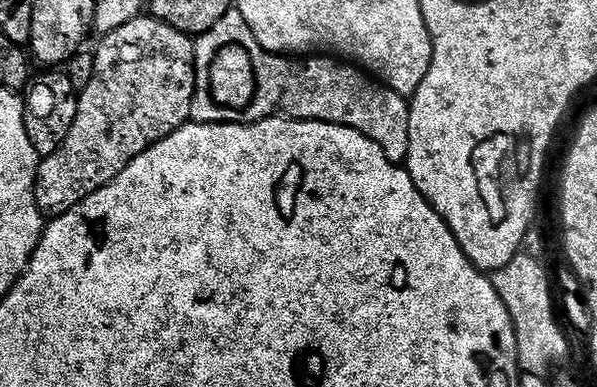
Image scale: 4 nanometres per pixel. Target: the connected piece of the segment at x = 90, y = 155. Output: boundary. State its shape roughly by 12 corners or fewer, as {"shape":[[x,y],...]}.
{"shape":[[104,35],[75,124],[37,168],[49,220],[191,119],[190,35]]}

